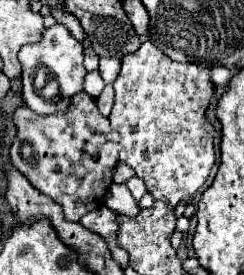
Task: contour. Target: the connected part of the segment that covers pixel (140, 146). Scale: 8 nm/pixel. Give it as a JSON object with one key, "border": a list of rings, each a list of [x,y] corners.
{"border":[[[145,41],[133,55],[125,55],[121,59],[121,73],[113,85],[115,85],[115,105],[109,115],[109,121],[121,135],[119,143],[123,151],[119,153],[119,159],[127,163],[135,171],[135,175],[145,181],[147,191],[155,199],[165,197],[173,207],[183,199],[191,199],[207,181],[209,171],[215,163],[213,127],[205,119],[205,109],[209,107],[213,97],[213,83],[209,79],[209,69],[197,63],[171,61],[151,41]]]}

